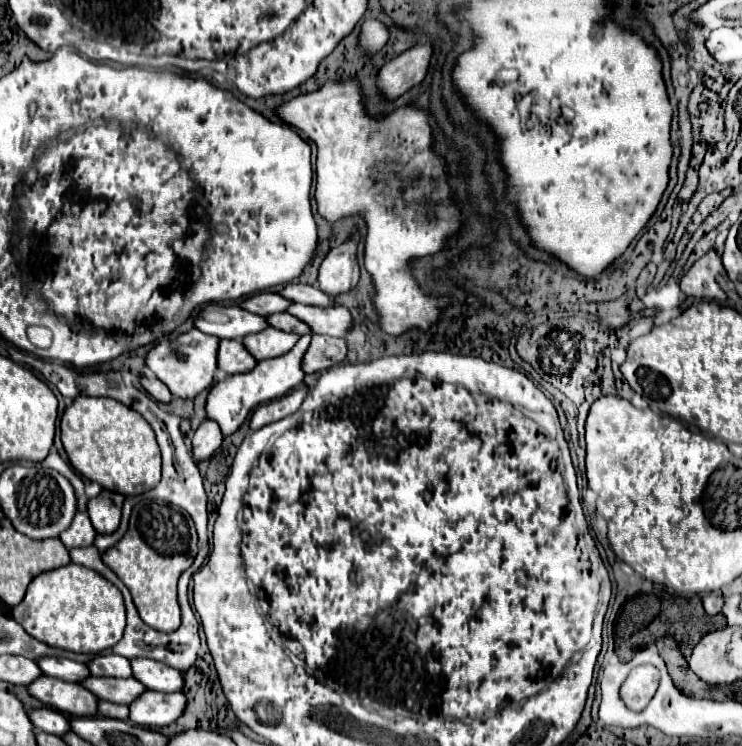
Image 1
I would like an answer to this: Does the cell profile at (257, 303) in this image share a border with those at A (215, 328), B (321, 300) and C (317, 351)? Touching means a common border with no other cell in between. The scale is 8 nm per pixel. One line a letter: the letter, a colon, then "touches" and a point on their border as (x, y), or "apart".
A: touches (251, 312)
B: touches (283, 296)
C: apart

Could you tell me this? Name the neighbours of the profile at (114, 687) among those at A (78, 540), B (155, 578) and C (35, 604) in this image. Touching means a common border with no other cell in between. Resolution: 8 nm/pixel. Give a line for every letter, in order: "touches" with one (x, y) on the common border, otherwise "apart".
A: apart
B: apart
C: apart

